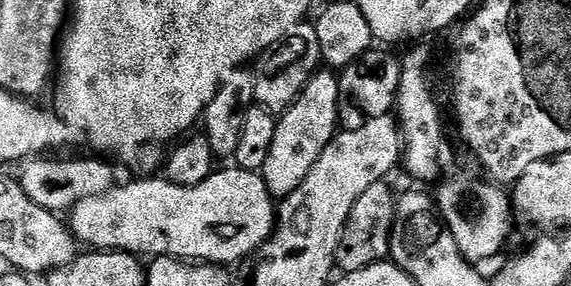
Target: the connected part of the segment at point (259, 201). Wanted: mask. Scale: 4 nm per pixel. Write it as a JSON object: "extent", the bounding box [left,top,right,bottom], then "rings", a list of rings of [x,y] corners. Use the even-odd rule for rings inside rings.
{"extent":[70,168,278,264],"rings":[[[231,168],[232,170],[217,169],[206,180],[202,180],[202,184],[197,186],[179,186],[173,182],[169,182],[167,177],[152,178],[156,176],[148,176],[145,182],[132,182],[129,186],[117,185],[108,191],[107,194],[94,195],[92,199],[84,199],[70,210],[72,222],[70,221],[70,229],[81,243],[84,242],[88,248],[95,248],[100,252],[123,252],[125,254],[134,254],[137,256],[145,256],[144,254],[152,254],[153,259],[157,258],[175,258],[177,260],[187,260],[193,264],[228,264],[224,262],[240,262],[243,258],[251,259],[253,255],[259,251],[260,247],[272,237],[272,231],[276,228],[276,219],[278,217],[278,206],[274,201],[272,193],[269,192],[267,184],[264,182],[263,173],[254,170],[242,170],[239,168]]]}

